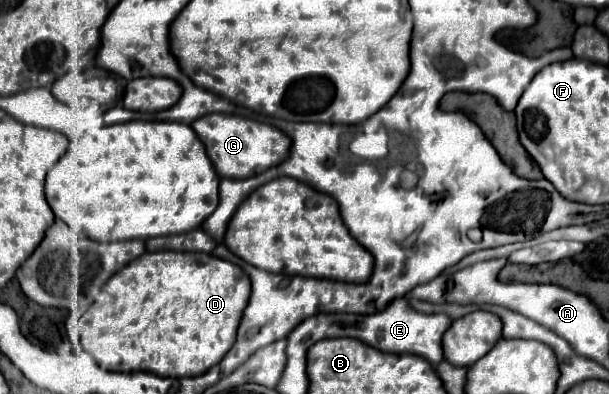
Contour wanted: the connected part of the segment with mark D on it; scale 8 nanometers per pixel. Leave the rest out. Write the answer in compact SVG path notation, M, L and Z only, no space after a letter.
M157 251L143 253L115 273L83 315L81 345L103 369L151 371L165 377L195 377L217 365L233 347L241 315L249 303L251 281L247 273L211 253Z

